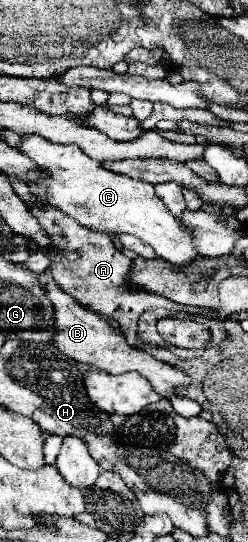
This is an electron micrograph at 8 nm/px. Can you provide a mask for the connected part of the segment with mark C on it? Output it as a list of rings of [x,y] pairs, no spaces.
[[[23,134],[17,150],[43,170],[43,178],[27,182],[31,186],[31,194],[39,194],[43,202],[75,218],[81,226],[95,232],[133,234],[141,242],[149,244],[157,256],[175,266],[183,266],[197,258],[191,236],[181,230],[175,216],[155,196],[153,184],[107,170],[101,162],[83,154],[75,144],[53,144],[37,134]]]

